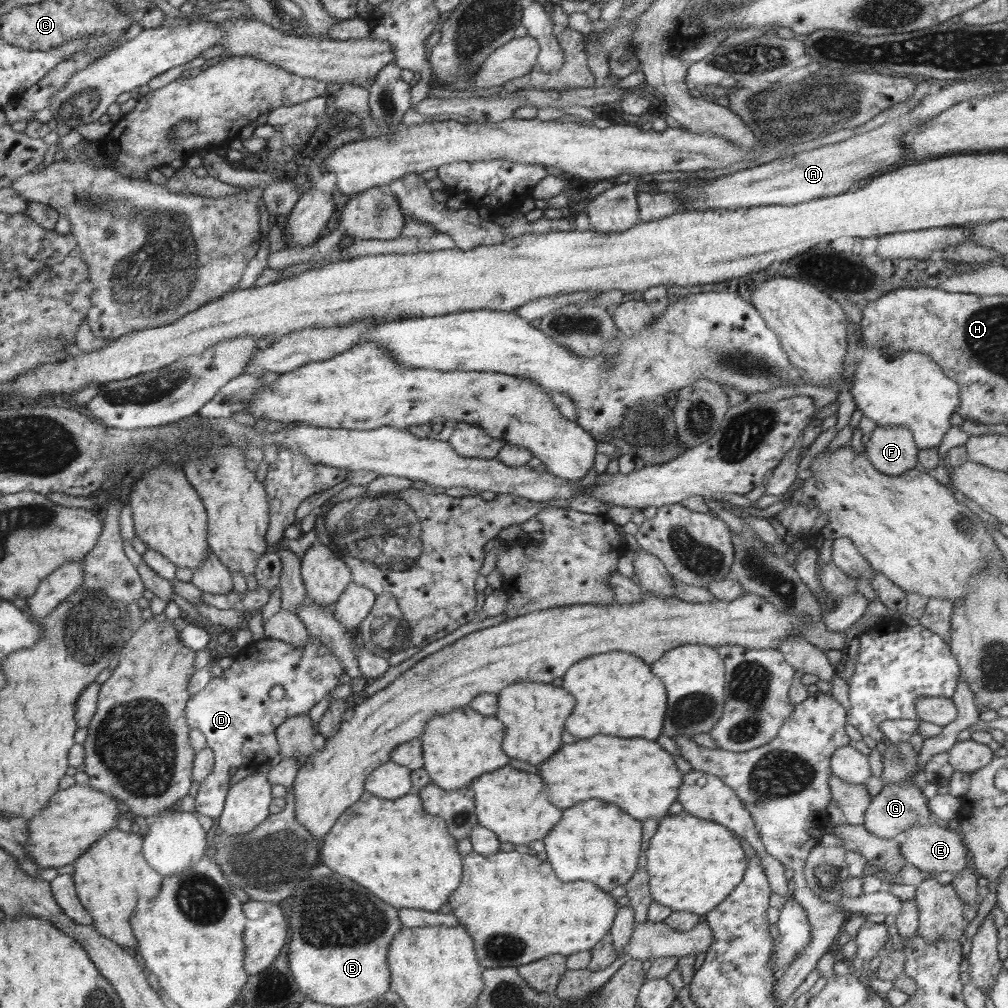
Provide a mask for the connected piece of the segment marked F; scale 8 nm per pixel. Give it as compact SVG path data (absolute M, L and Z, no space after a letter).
M877 426L865 443L872 466L887 475L898 476L914 469L918 451L910 430L902 426Z

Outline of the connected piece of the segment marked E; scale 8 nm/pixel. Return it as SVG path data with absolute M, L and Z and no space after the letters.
M946 824L914 825L898 834L897 838L900 839L901 854L905 857L907 864L913 864L920 870L930 873L948 871L956 876L971 866L970 855L963 845L960 833L946 828Z

